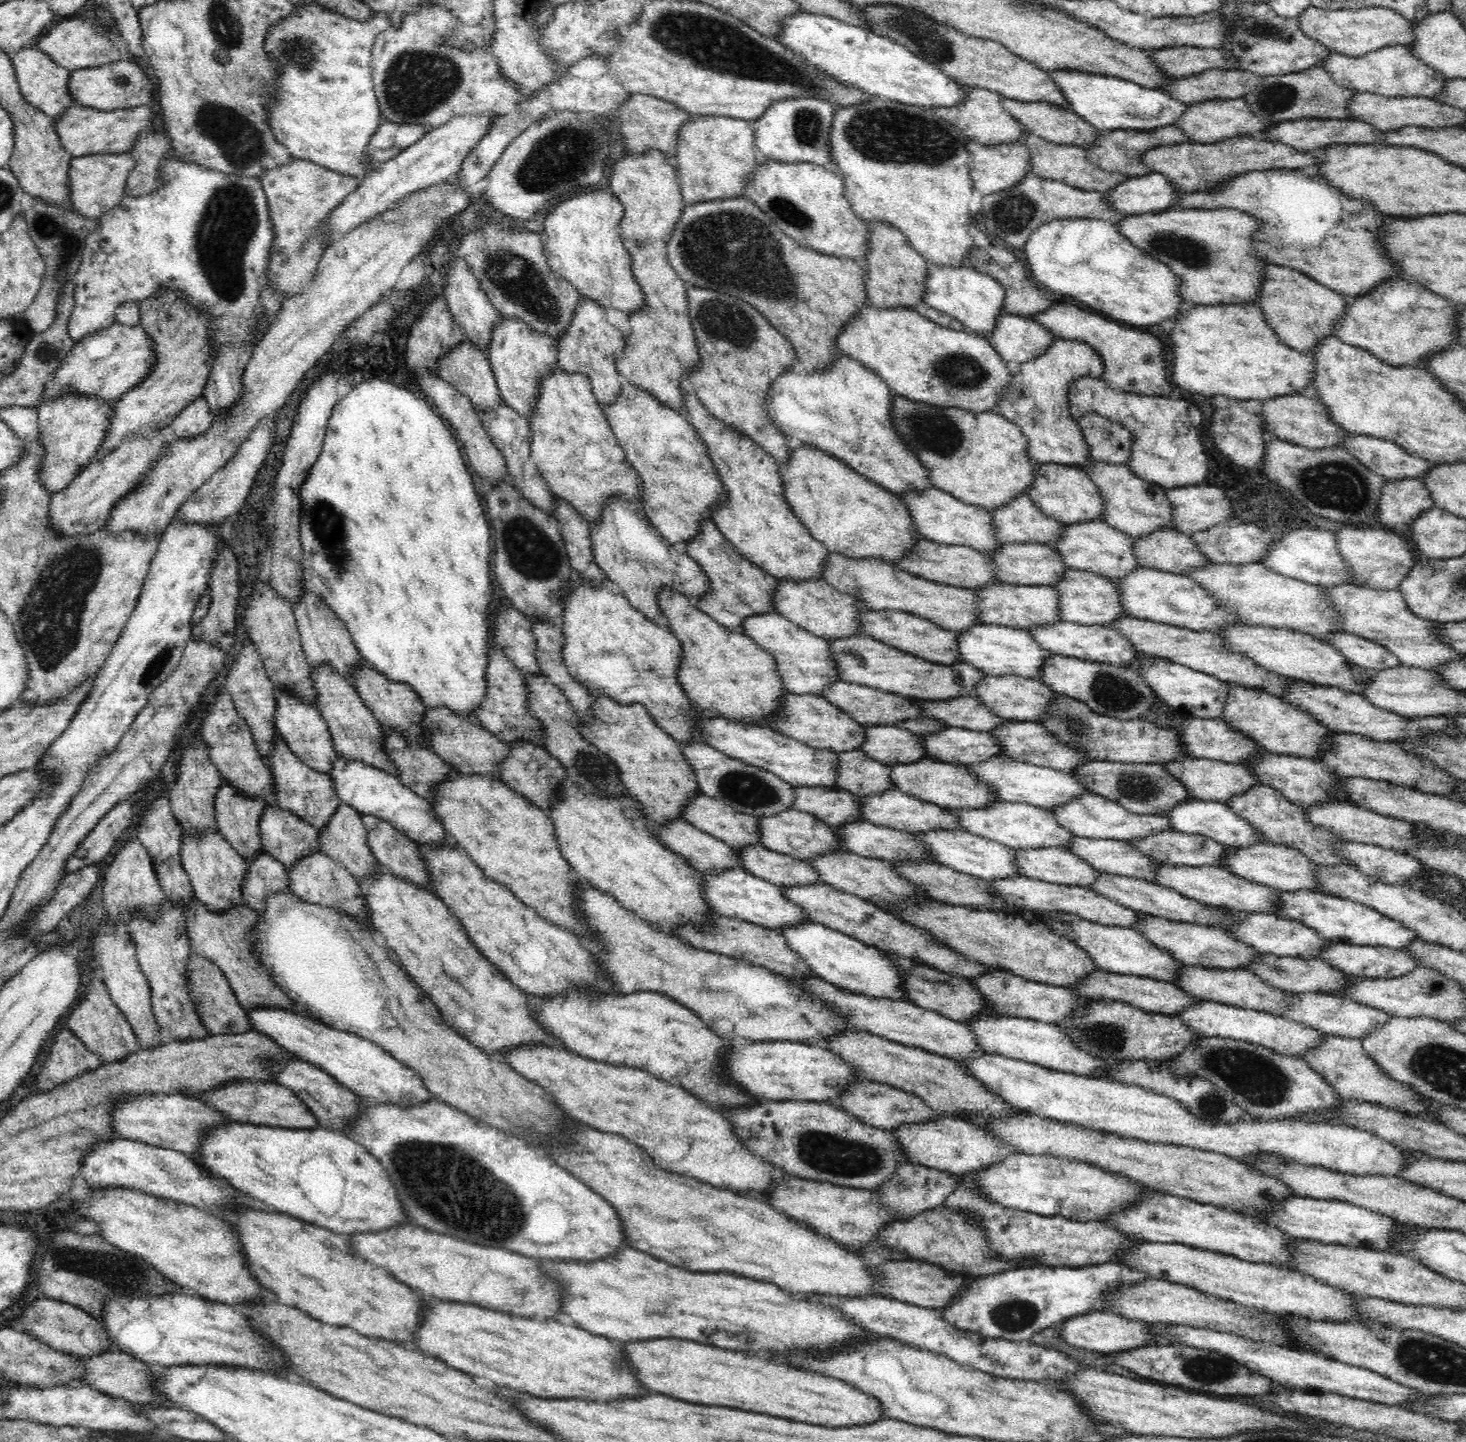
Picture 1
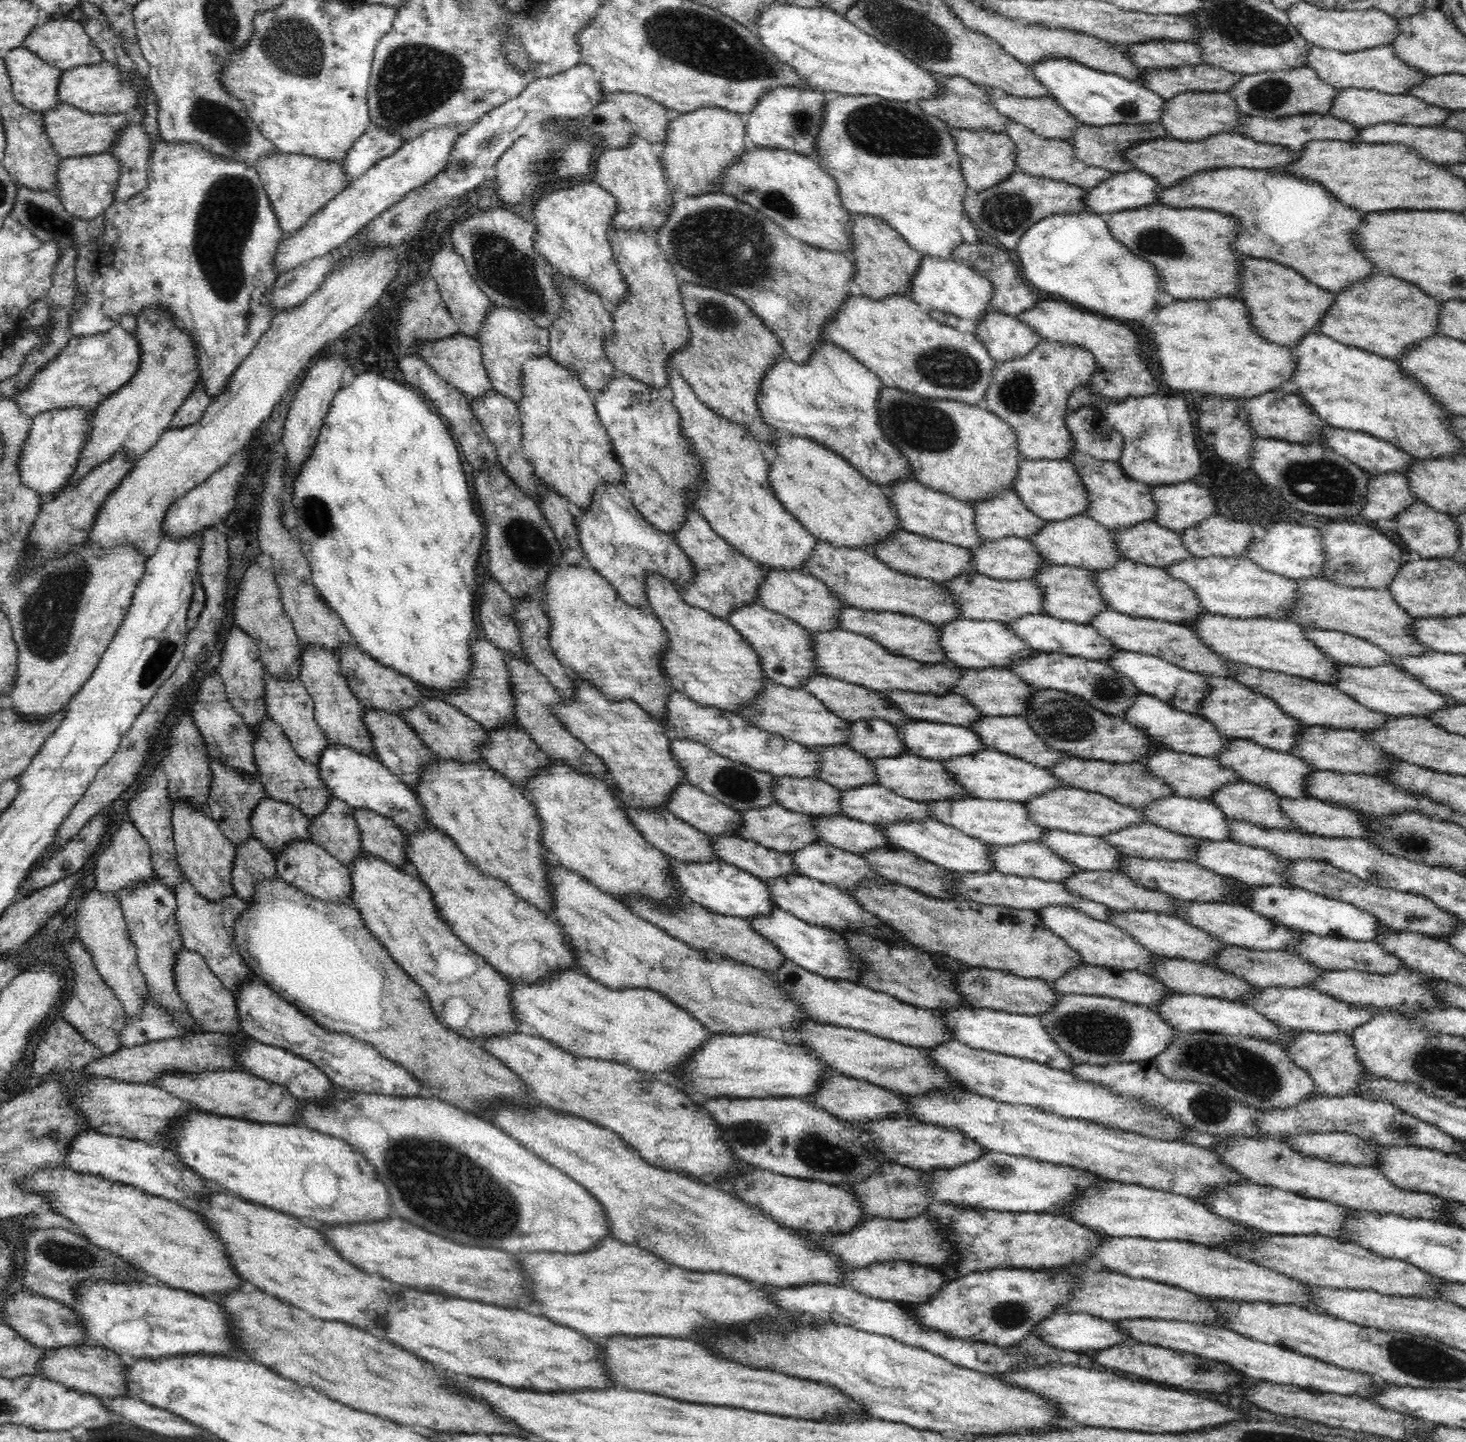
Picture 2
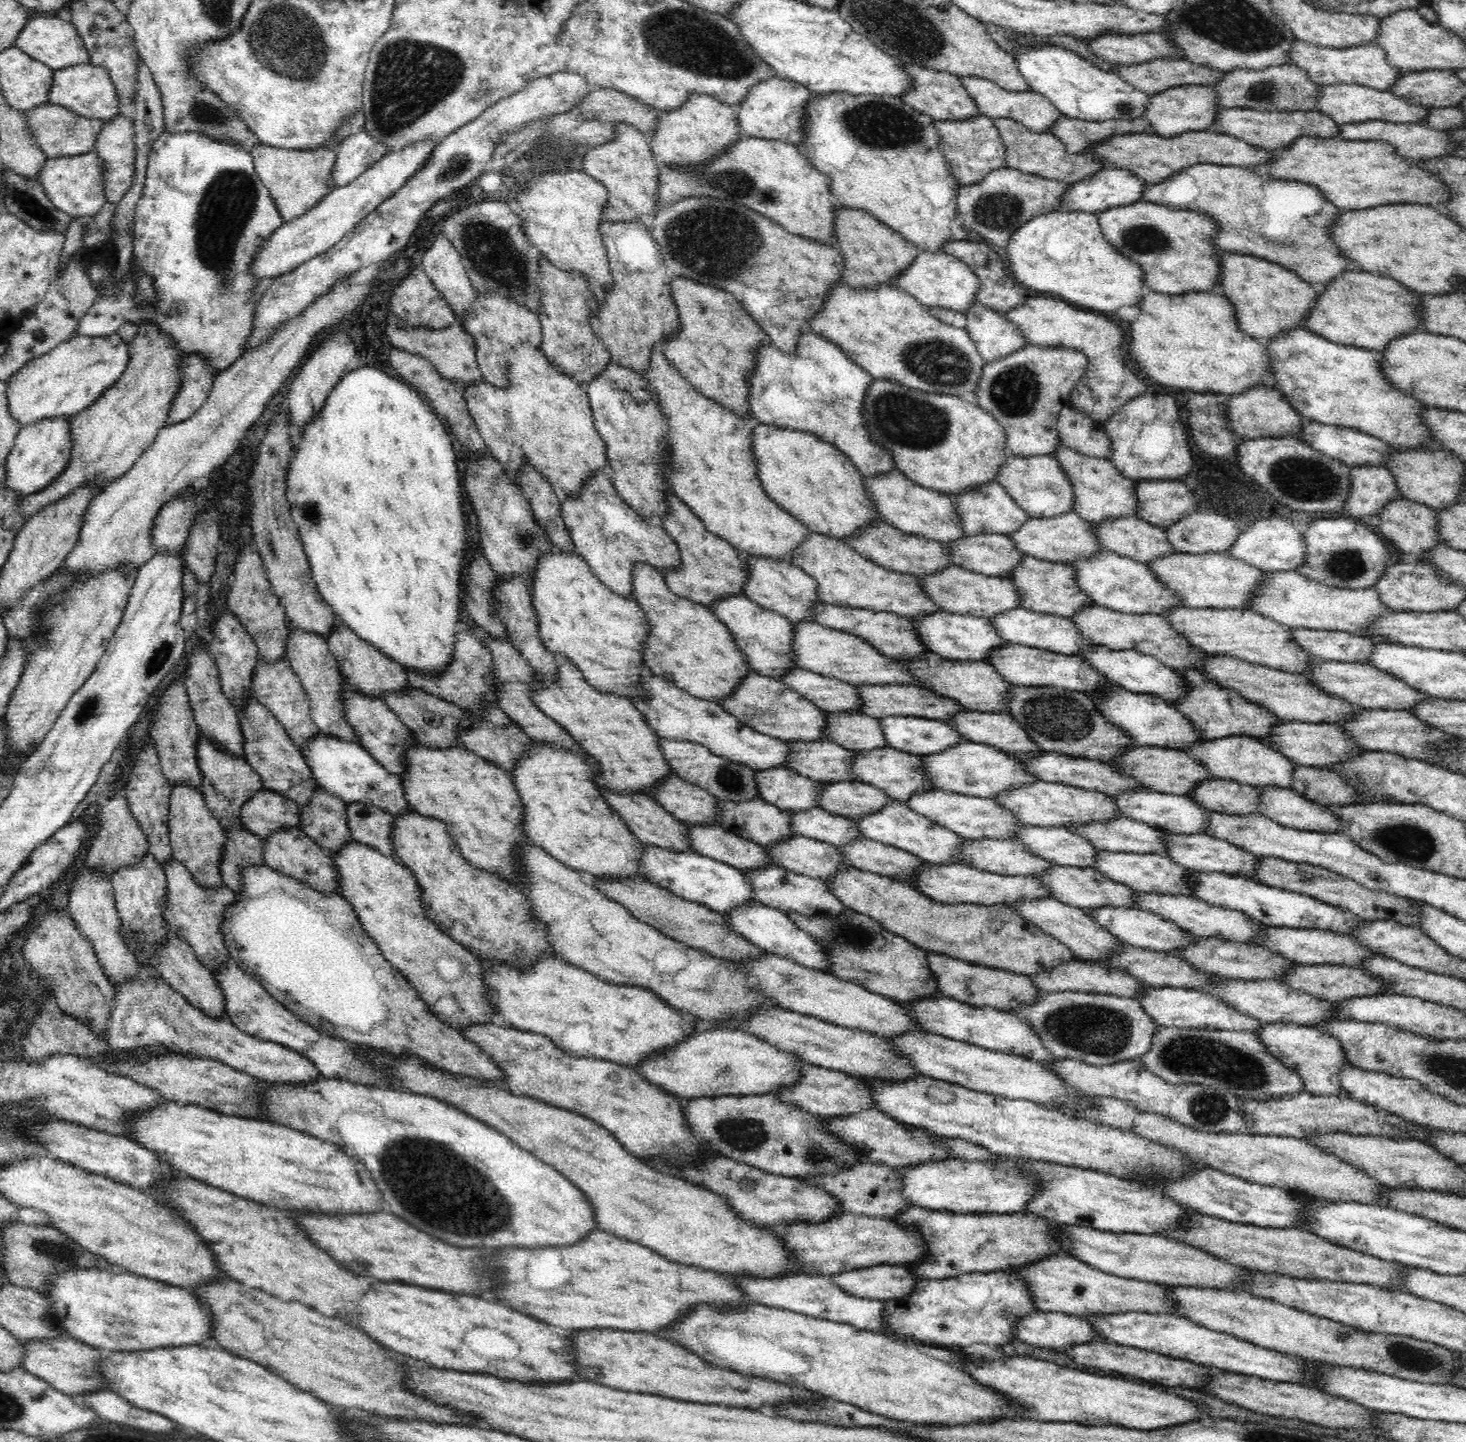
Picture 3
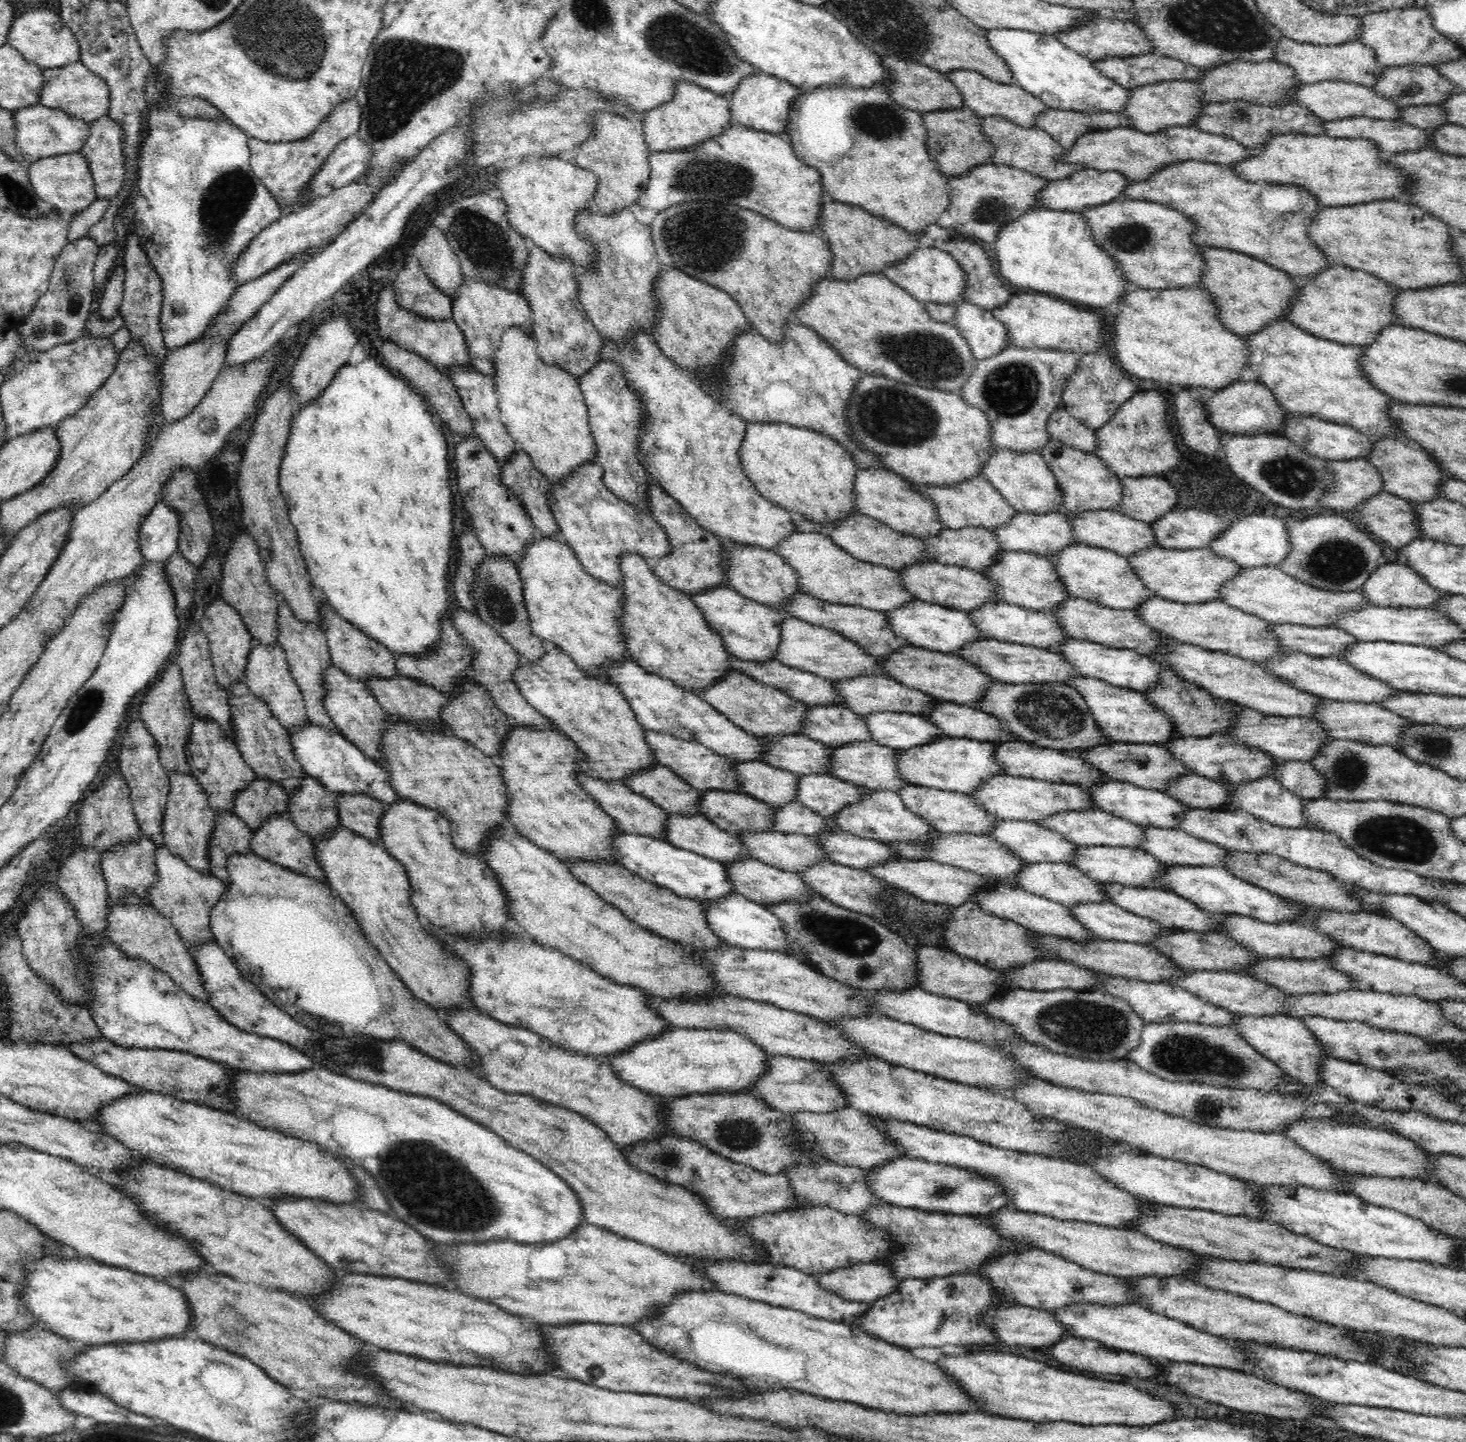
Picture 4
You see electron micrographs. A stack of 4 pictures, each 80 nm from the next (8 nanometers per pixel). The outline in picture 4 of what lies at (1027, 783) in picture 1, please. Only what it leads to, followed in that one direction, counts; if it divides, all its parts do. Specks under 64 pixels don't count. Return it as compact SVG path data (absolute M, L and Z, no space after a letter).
M942 735L920 746L898 749L898 776L915 785L970 794L994 773L1005 773L994 758L994 751L994 744L988 741Z

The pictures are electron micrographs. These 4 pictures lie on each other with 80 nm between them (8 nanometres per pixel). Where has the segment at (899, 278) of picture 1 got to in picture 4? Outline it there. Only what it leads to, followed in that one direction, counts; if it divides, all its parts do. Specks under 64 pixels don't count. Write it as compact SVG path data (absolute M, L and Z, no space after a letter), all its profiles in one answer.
M840 201L822 203L819 228L833 254L829 276L839 281L849 281L868 273L882 273L885 266L906 258L920 246L918 235L869 213L861 206Z

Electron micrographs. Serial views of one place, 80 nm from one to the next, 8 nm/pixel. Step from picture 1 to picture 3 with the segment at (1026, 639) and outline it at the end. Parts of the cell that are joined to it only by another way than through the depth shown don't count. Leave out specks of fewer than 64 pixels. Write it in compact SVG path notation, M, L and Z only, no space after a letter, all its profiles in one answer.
M940 609L937 613L908 619L913 619L915 633L922 639L922 645L928 651L955 661L986 661L992 649L1012 644L1000 639L995 625L987 618L950 613Z

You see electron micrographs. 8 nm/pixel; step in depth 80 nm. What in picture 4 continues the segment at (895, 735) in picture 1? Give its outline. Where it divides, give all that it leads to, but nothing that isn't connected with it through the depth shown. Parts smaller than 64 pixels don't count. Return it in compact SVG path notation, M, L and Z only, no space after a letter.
M809 705L805 716L805 734L808 738L831 746L856 741L872 741L862 715L845 705Z

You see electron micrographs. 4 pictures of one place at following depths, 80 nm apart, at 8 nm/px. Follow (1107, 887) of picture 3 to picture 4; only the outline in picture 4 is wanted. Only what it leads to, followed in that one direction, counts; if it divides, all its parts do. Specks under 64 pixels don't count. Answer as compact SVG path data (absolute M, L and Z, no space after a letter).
M1060 862L1028 863L1012 878L1016 878L1016 881L1018 881L1018 888L1023 888L1026 892L1042 896L1068 908L1086 904L1086 902L1108 901L1105 898L1106 887L1104 887L1104 884L1086 877L1086 874L1078 871L1071 864Z

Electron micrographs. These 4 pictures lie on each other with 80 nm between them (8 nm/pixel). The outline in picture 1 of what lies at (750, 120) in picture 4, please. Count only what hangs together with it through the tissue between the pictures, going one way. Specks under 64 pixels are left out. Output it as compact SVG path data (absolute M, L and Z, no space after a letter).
M800 97L787 98L774 101L766 112L763 112L754 124L754 154L758 156L758 162L766 162L766 160L774 160L775 162L784 162L785 164L816 164L830 170L835 170L835 165L830 159L831 148L829 136L831 128L836 126L836 108L832 103L819 98Z

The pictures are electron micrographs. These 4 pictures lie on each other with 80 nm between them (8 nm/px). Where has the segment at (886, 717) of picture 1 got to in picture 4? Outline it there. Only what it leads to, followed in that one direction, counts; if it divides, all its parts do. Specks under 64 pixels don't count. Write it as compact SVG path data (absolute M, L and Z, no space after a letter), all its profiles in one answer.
M730 657L729 665L734 671L747 674L750 678L763 682L768 686L775 686L778 690L781 690L784 694L787 694L794 700L804 702L806 705L835 705L840 703L841 698L839 694L835 692L833 687L833 681L830 679L822 678L816 674L810 672L804 672L789 666L782 664L779 660L770 659L764 662L746 661L738 657Z

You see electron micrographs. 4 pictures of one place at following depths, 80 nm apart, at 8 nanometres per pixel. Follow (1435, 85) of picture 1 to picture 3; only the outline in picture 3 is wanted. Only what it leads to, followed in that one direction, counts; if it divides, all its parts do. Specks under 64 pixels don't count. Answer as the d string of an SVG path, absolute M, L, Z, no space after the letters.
M1294 39L1291 42L1290 60L1292 65L1306 71L1312 82L1322 85L1345 85L1355 83L1370 87L1379 91L1388 90L1402 72L1401 68L1392 66L1386 60L1386 53L1382 47L1376 44L1362 43L1358 46L1346 48L1332 48Z

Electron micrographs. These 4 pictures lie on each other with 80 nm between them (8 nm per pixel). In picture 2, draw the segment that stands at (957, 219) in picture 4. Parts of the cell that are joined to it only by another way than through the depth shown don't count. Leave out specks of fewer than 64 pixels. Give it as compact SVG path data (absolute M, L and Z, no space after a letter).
M1018 170L1010 174L1008 178L1002 179L1002 182L986 187L986 190L978 191L978 194L974 196L965 194L963 207L965 210L964 214L968 214L968 218L970 218L977 230L983 230L987 238L998 240L1002 246L1014 249L1026 232L1026 229L1030 228L1035 222L1055 214L1072 214L1092 210L1092 208L1085 206L1086 193L1087 189L1082 189L1079 186L1071 185L1064 181L1026 174L1022 170Z

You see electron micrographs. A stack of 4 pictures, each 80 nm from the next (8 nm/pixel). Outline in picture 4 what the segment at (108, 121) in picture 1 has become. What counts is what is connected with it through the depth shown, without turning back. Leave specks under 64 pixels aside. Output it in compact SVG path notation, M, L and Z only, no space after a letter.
M41 104L27 106L16 109L13 113L15 122L15 141L17 150L24 156L22 159L30 163L40 160L40 158L50 158L57 154L68 154L80 150L85 145L90 134L88 121L80 120L70 116L63 110L46 108Z

